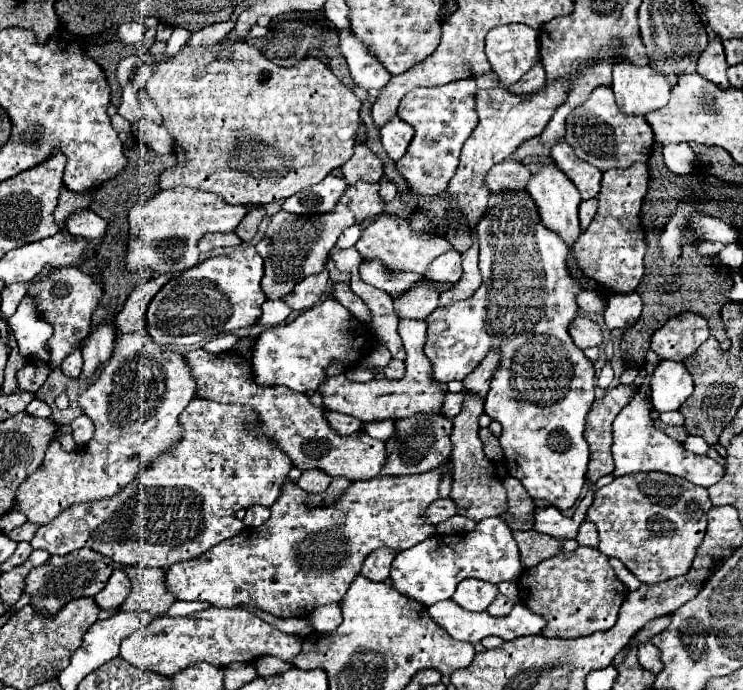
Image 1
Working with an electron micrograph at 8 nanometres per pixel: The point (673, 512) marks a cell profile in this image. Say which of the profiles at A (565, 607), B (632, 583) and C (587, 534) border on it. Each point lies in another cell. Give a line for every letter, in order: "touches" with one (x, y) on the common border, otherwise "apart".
A: touches (603, 552)
B: touches (627, 568)
C: touches (596, 530)

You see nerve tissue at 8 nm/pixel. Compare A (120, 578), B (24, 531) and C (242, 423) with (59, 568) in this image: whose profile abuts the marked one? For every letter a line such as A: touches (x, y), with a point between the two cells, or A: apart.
A: touches (107, 581)
B: apart
C: touches (91, 549)

